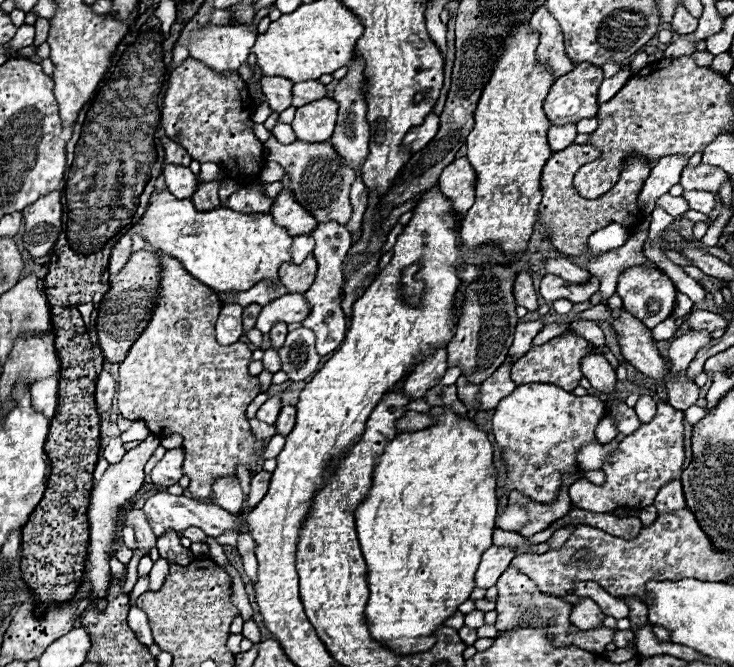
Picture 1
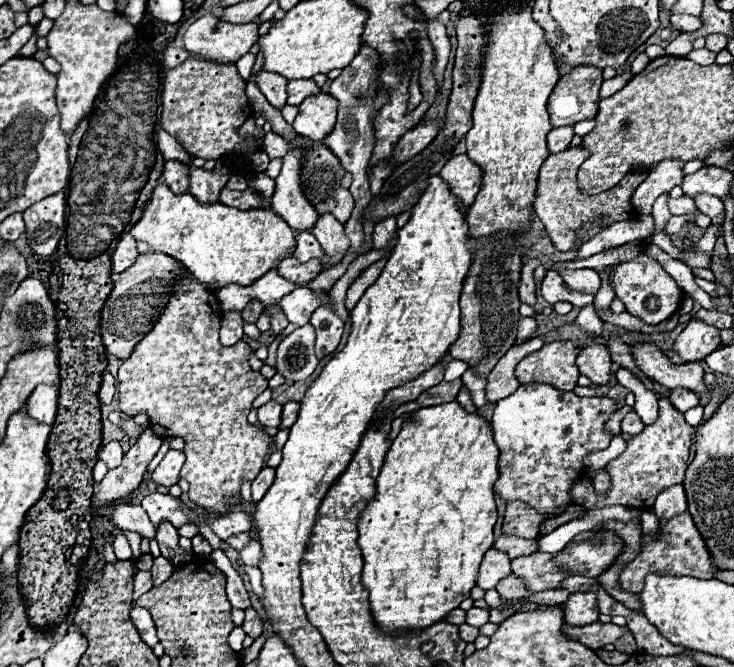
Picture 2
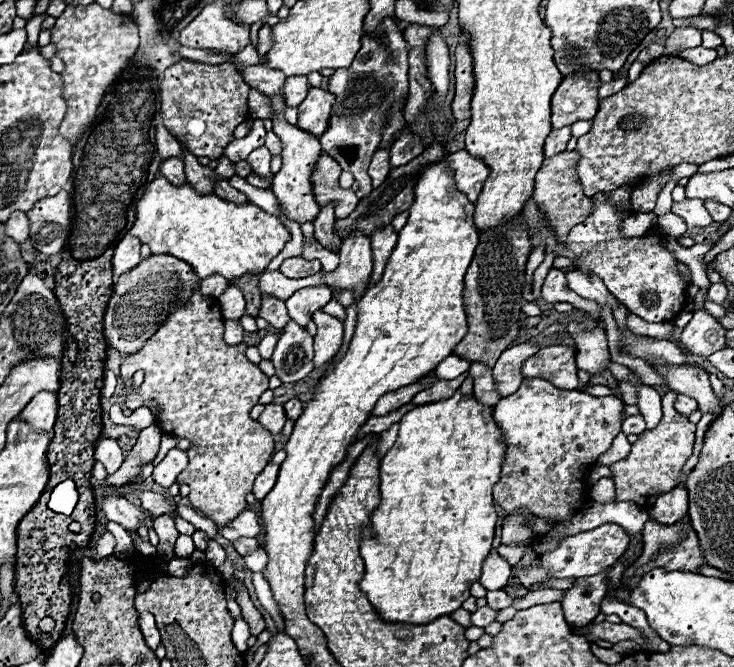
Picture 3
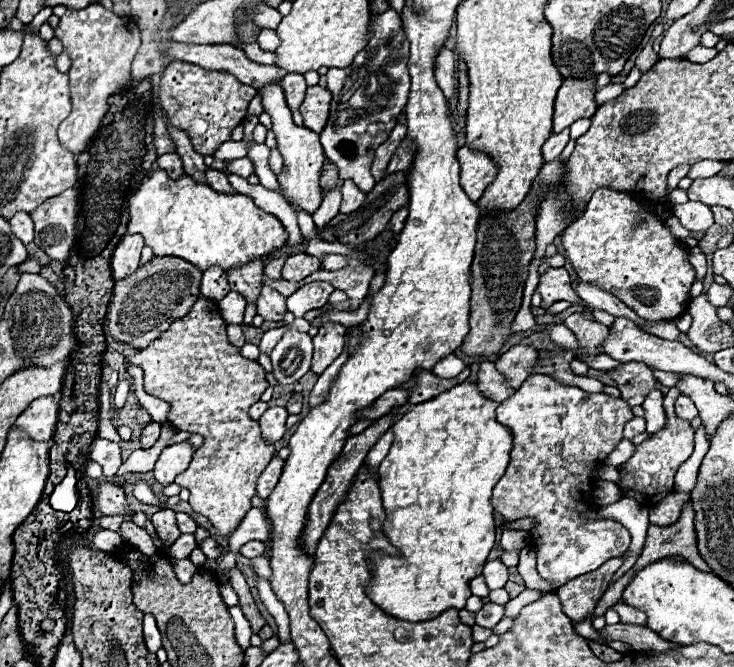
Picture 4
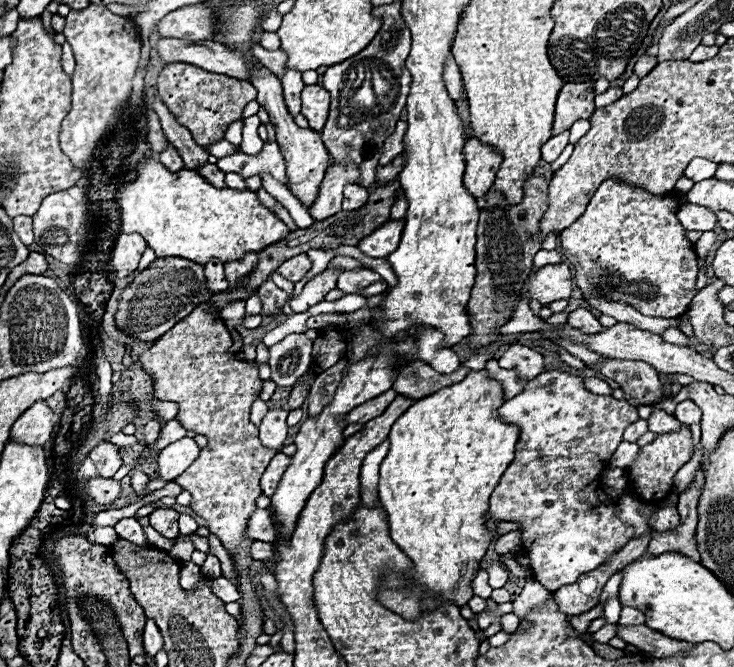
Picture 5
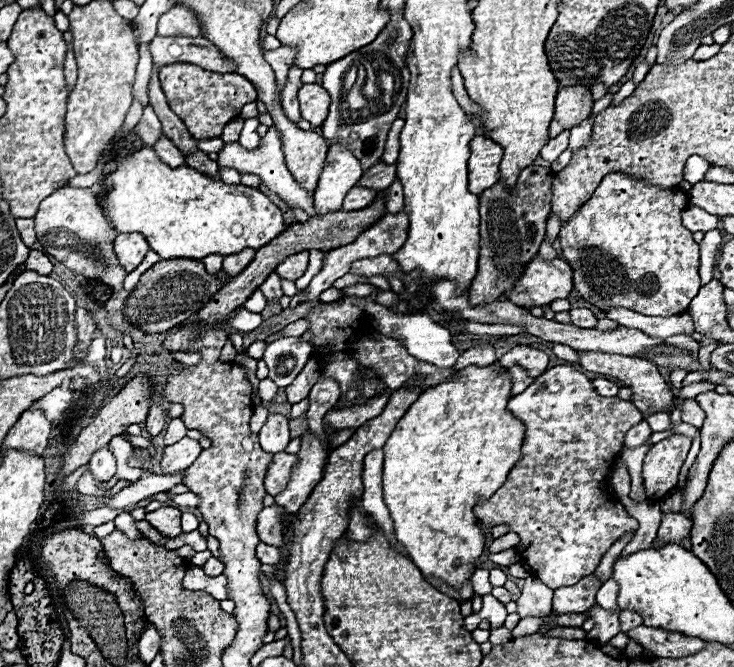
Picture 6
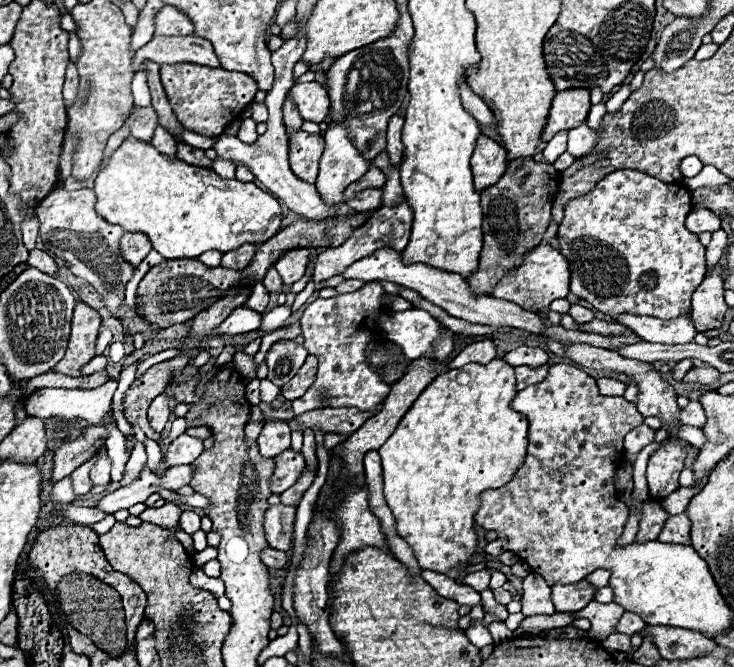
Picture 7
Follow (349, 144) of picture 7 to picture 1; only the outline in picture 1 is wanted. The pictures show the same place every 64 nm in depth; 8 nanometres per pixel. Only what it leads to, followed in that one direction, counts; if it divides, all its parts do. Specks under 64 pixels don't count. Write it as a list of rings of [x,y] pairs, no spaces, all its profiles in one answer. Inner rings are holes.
[[[330,220],[330,222],[318,224],[318,228],[312,232],[312,238],[316,240],[314,256],[318,260],[318,276],[316,276],[314,284],[306,290],[308,304],[312,304],[312,312],[304,320],[304,326],[314,330],[314,334],[316,334],[316,350],[318,350],[320,356],[326,356],[326,354],[332,354],[342,344],[344,334],[346,334],[346,316],[344,316],[344,312],[340,308],[338,292],[340,292],[340,284],[344,280],[340,266],[344,262],[346,252],[352,246],[352,236],[342,224],[336,224],[334,220]]]

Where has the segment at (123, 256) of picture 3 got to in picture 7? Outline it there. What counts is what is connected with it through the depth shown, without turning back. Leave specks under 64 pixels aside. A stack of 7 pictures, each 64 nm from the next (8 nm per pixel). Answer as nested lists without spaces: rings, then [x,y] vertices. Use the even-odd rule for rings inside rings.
[[[126,232],[126,234],[122,236],[120,250],[122,250],[122,256],[124,256],[132,266],[138,266],[138,264],[148,256],[148,252],[152,250],[152,244],[150,244],[148,236],[144,236],[142,232]]]

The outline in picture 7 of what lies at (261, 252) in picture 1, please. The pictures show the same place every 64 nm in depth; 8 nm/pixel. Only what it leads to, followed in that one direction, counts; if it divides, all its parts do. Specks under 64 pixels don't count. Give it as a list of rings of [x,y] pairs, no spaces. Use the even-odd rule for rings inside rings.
[[[126,138],[120,148],[114,150],[114,154],[110,154],[106,166],[98,172],[96,180],[94,180],[94,192],[96,192],[96,212],[110,224],[118,224],[122,226],[126,232],[144,232],[150,240],[152,240],[152,246],[154,250],[158,250],[164,258],[168,260],[176,260],[176,258],[198,258],[200,254],[208,252],[208,250],[218,250],[218,252],[230,252],[232,248],[238,248],[240,244],[260,244],[260,242],[266,242],[268,238],[272,238],[278,230],[280,230],[280,204],[274,196],[270,196],[268,192],[260,190],[254,182],[240,182],[236,178],[220,178],[212,168],[200,168],[200,166],[190,166],[182,160],[176,160],[176,158],[168,158],[166,154],[160,154],[150,142],[144,142],[144,140],[136,140],[136,138]]]

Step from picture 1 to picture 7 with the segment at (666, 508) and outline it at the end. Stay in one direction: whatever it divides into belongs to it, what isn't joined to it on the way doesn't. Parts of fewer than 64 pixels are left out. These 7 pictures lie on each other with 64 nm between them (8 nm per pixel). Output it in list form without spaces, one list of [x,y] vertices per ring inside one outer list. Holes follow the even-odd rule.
[[[686,514],[670,516],[664,530],[658,536],[660,542],[672,542],[672,544],[688,544],[690,542],[690,520]]]

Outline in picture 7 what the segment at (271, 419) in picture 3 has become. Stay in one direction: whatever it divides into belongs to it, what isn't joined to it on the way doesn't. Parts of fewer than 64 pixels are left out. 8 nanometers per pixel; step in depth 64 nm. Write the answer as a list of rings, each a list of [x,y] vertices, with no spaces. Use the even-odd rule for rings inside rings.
[[[284,420],[278,422],[266,422],[262,428],[262,434],[258,438],[260,454],[266,458],[276,458],[280,452],[290,448],[290,428]]]

